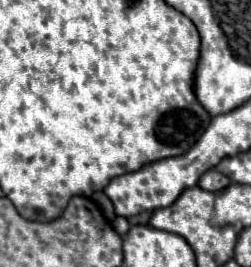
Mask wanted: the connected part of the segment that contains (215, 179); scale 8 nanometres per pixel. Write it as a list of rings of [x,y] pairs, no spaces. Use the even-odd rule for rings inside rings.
[[[207,170],[207,172],[201,176],[201,180],[199,180],[199,186],[201,186],[203,190],[209,190],[209,192],[223,190],[223,188],[229,186],[229,184],[231,184],[231,180],[229,180],[227,176],[223,176],[221,172],[217,172],[217,170]]]

